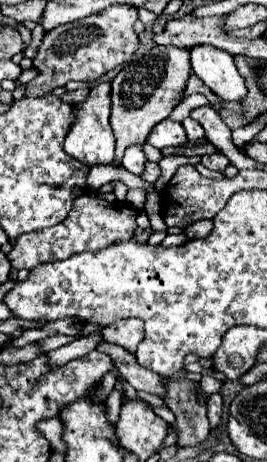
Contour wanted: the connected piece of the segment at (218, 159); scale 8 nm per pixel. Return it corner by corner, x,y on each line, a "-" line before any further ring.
209,154
209,156
201,156
201,164
209,170
215,170
215,172
223,172
225,166
229,164
227,156
223,154

